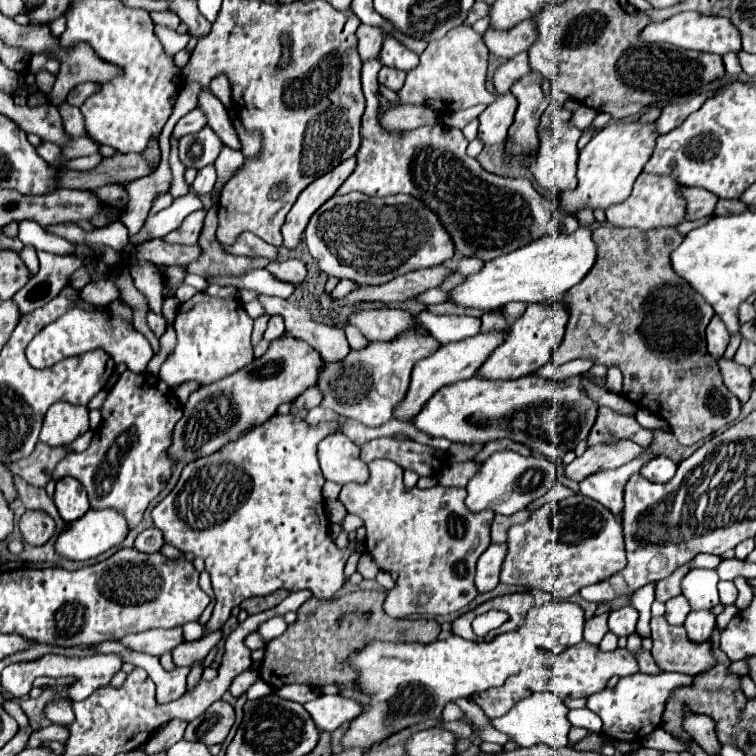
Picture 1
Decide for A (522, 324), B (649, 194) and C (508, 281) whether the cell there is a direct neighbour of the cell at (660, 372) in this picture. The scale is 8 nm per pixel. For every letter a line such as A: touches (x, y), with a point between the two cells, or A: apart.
A: touches (564, 327)
B: touches (641, 230)
C: touches (590, 268)

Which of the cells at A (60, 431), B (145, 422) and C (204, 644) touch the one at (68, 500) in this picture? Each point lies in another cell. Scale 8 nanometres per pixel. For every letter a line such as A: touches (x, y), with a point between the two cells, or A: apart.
A: apart
B: touches (80, 485)
C: apart

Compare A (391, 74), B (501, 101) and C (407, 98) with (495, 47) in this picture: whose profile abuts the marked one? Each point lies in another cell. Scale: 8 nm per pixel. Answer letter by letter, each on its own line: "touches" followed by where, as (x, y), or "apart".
A: apart
B: apart
C: touches (486, 44)

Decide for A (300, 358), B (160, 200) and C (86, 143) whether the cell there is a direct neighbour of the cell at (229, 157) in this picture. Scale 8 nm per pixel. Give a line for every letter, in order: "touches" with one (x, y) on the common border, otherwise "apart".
A: apart
B: apart
C: apart

